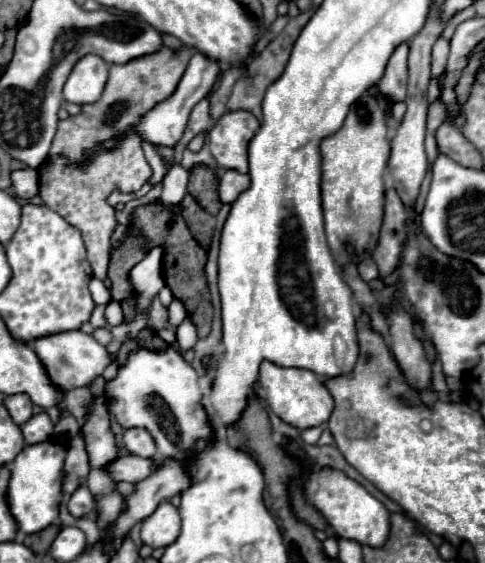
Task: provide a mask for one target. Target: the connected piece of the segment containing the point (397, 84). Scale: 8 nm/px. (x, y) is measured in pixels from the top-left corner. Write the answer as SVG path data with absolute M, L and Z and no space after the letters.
M400 44L388 60L386 72L378 82L378 90L392 102L406 98L406 80L408 80L408 44Z

